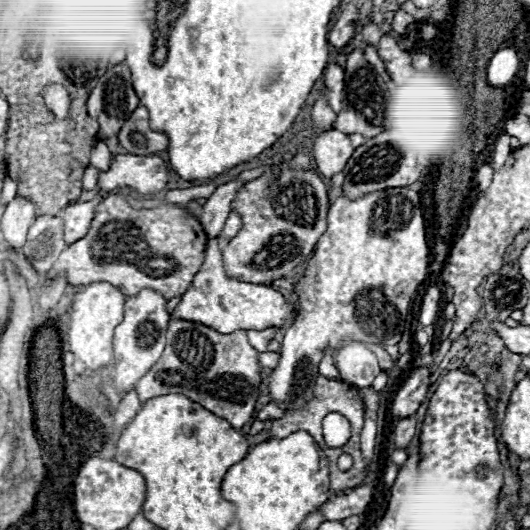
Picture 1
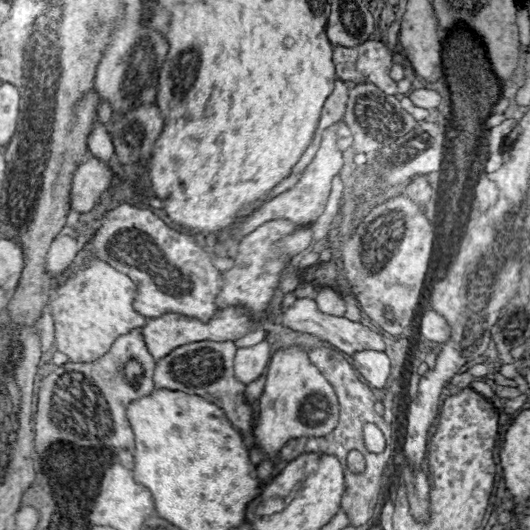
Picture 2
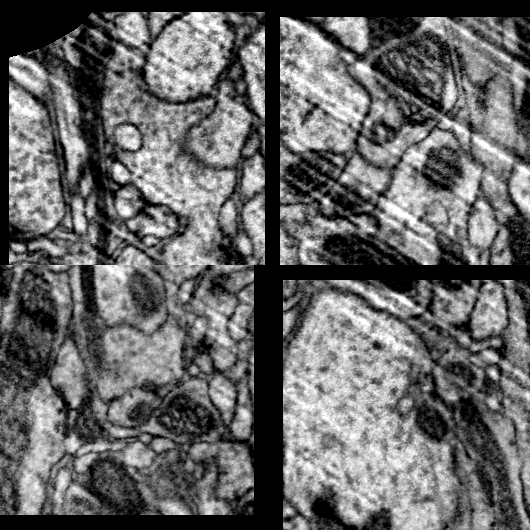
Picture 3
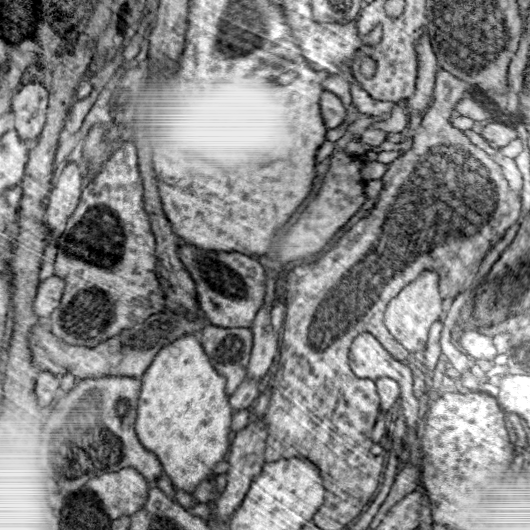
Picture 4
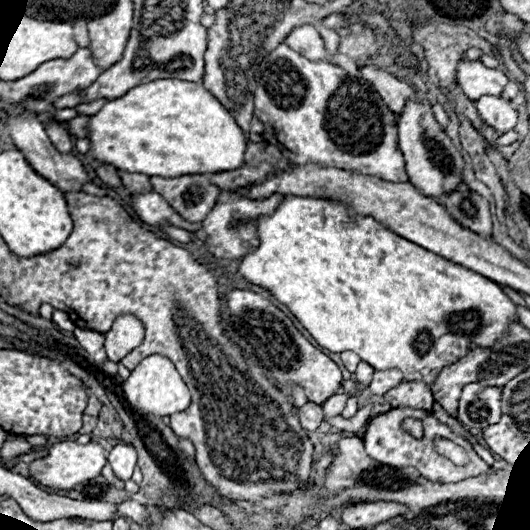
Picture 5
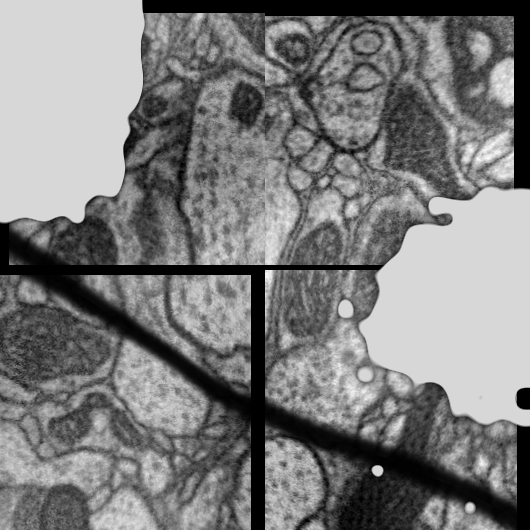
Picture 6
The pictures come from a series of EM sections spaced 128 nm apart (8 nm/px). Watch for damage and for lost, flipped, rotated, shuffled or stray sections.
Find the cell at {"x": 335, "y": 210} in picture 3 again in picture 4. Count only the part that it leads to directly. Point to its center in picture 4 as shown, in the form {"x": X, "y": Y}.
{"x": 128, "y": 355}

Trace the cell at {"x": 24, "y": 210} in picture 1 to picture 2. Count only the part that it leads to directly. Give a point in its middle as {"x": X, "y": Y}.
{"x": 4, "y": 269}

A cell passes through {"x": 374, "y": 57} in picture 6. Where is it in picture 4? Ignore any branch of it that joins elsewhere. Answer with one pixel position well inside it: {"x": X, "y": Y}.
{"x": 397, "y": 62}

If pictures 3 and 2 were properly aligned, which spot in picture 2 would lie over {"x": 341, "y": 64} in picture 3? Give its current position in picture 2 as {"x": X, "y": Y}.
{"x": 146, "y": 464}

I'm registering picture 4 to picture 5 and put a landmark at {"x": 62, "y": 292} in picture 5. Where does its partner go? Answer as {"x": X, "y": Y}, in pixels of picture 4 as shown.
{"x": 348, "y": 442}

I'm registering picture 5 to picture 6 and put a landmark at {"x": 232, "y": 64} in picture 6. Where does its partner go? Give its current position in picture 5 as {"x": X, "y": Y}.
{"x": 489, "y": 319}

